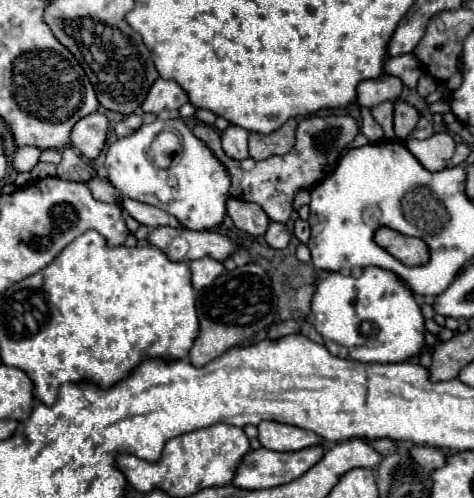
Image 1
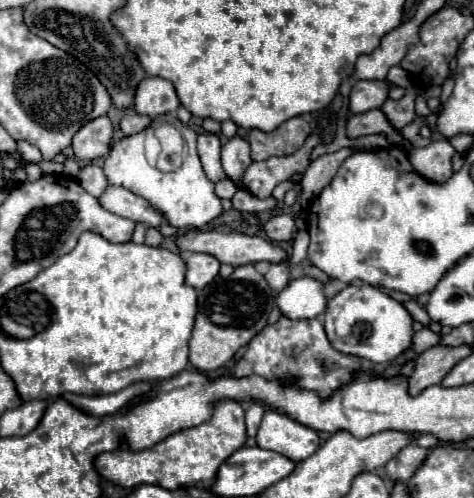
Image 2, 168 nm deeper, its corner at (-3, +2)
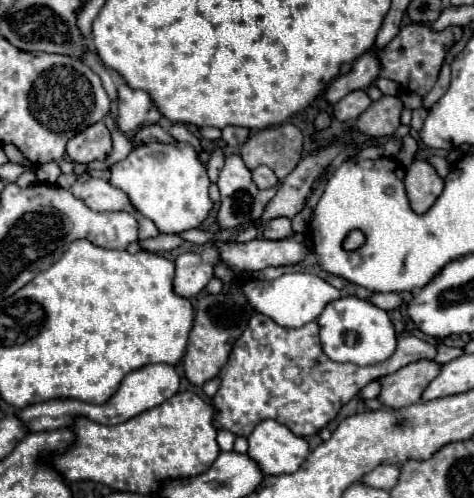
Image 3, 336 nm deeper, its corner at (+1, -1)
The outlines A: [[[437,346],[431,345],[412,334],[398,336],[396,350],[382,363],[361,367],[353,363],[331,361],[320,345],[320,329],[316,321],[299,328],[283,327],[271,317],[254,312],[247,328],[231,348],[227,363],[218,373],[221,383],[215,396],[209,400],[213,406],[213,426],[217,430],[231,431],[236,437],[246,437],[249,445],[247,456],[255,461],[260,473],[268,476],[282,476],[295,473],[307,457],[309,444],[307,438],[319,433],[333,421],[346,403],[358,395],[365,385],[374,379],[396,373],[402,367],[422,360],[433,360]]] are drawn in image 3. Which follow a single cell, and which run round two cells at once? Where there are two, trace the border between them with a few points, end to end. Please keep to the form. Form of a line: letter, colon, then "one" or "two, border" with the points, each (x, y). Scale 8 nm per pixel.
A: two, border (247, 437), (262, 420), (270, 418), (284, 424), (297, 436), (303, 436), (306, 439)

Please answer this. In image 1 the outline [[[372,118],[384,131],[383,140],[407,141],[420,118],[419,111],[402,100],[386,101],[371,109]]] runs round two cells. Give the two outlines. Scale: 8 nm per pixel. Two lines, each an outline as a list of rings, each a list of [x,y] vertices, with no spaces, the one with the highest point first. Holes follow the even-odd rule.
[[[397,99],[393,103],[393,133],[395,133],[399,141],[405,142],[411,137],[421,114],[414,106],[402,100]]]
[[[386,101],[382,104],[378,104],[375,108],[371,109],[372,118],[384,131],[383,140],[397,141],[397,136],[393,133],[393,115],[394,115],[394,103],[393,101]]]

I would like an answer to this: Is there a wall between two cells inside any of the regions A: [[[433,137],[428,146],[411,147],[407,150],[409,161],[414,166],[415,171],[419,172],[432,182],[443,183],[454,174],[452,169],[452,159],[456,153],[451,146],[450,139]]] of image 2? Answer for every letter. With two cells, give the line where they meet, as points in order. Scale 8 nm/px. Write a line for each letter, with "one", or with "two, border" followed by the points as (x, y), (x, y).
A: one

